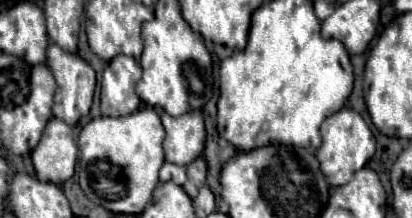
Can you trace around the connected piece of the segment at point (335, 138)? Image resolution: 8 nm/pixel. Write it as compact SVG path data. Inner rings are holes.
M343 107L341 111L333 113L323 121L321 137L323 137L323 145L317 149L317 159L321 163L321 173L325 175L327 183L333 187L349 183L353 173L363 169L365 163L375 155L375 137L369 125L363 121L363 117L357 111L349 107Z

